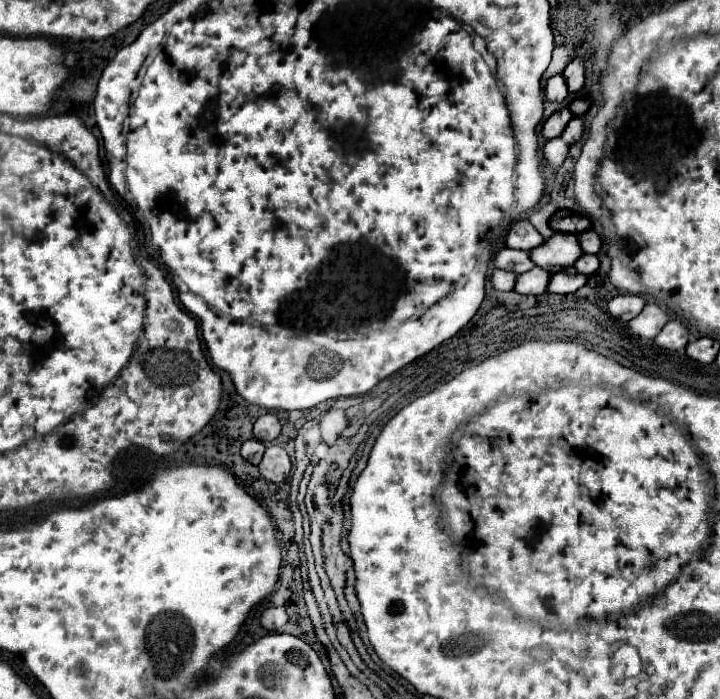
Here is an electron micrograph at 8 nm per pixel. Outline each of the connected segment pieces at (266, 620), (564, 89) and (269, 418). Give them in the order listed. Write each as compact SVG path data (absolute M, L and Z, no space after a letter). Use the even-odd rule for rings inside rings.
M270 607L262 613L260 625L268 631L278 631L288 623L288 613L282 607Z
M556 73L556 75L552 75L552 77L548 79L546 97L548 97L550 101L558 101L558 103L562 103L562 101L568 97L568 85L566 85L562 73Z
M266 413L256 419L254 423L254 437L260 439L262 443L270 443L278 437L280 433L280 421L274 413Z

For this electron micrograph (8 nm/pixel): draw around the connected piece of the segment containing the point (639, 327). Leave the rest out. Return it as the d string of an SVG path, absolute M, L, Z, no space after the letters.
M646 305L642 309L642 313L638 317L634 317L628 325L636 335L654 339L666 323L668 323L668 313L666 311L662 311L658 305Z

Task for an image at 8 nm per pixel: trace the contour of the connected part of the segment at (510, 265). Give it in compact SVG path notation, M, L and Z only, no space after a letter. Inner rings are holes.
M510 247L496 253L494 265L498 269L508 269L508 271L514 271L518 275L534 269L534 261L530 259L528 251L518 251L518 249L510 249Z

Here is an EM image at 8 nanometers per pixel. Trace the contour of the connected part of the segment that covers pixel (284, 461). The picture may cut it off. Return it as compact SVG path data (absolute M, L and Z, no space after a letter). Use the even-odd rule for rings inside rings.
M278 445L268 447L262 461L260 461L260 465L258 465L260 473L272 483L282 483L288 477L290 467L292 467L292 463L290 463L288 453Z

